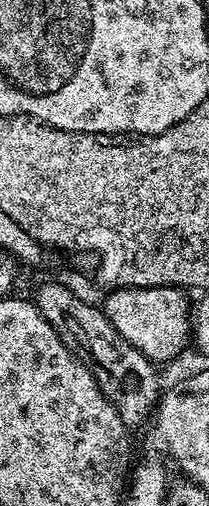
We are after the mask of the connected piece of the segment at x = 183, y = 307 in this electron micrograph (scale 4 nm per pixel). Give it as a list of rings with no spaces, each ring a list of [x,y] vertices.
[[[112,288],[101,301],[101,307],[113,330],[125,338],[141,354],[145,354],[153,362],[159,360],[175,360],[189,344],[193,336],[193,304],[187,301],[188,293],[181,288]]]

